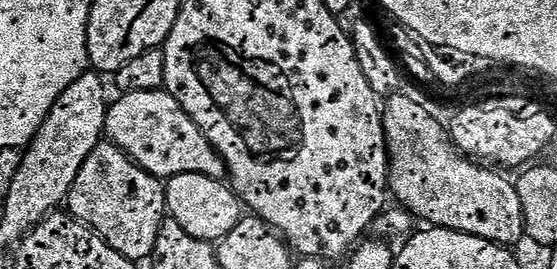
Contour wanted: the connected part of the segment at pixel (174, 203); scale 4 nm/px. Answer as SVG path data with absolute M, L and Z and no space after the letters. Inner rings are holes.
M178 174L167 177L164 193L168 203L167 215L174 222L178 222L178 226L182 226L182 230L186 230L190 238L218 242L226 238L226 234L230 234L230 230L234 230L234 226L238 226L242 218L240 197L224 180L215 180L206 174Z

